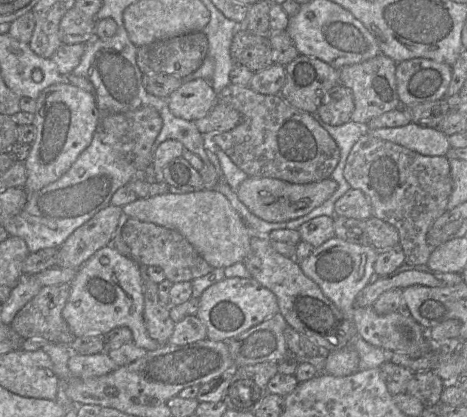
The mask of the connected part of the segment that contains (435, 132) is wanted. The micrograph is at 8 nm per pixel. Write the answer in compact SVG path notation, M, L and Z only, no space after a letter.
M412 122L402 127L366 129L365 133L399 144L424 156L445 156L451 148L449 136L440 129Z

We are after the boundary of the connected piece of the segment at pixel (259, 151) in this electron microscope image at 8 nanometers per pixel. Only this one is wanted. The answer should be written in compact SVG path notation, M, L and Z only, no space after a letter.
M230 83L218 93L218 102L236 109L241 121L230 131L214 133L212 139L249 177L308 184L328 179L339 163L337 143L314 115L289 105L279 94L264 95Z

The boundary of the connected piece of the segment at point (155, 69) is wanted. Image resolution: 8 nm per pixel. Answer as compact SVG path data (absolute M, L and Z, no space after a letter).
M191 32L137 47L136 62L143 74L165 73L186 77L203 63L208 52L208 40L202 32Z

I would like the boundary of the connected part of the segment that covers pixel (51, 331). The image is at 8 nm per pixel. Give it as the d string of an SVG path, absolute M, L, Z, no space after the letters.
M70 284L42 287L38 294L15 315L10 324L12 335L21 340L43 338L50 343L71 347L76 337L62 316L62 311L67 303L70 290Z

